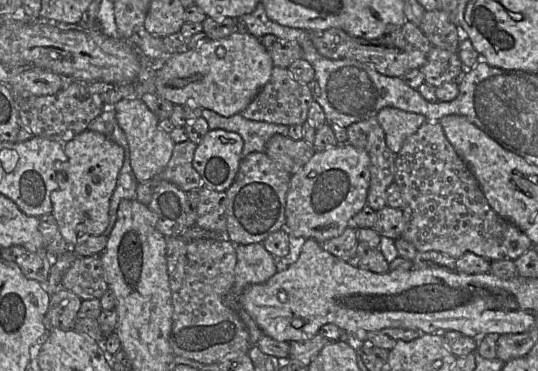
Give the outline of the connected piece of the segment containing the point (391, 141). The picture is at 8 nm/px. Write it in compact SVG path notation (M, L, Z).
M393 107L382 108L377 120L385 132L388 148L395 154L400 151L405 140L427 122L423 115Z

